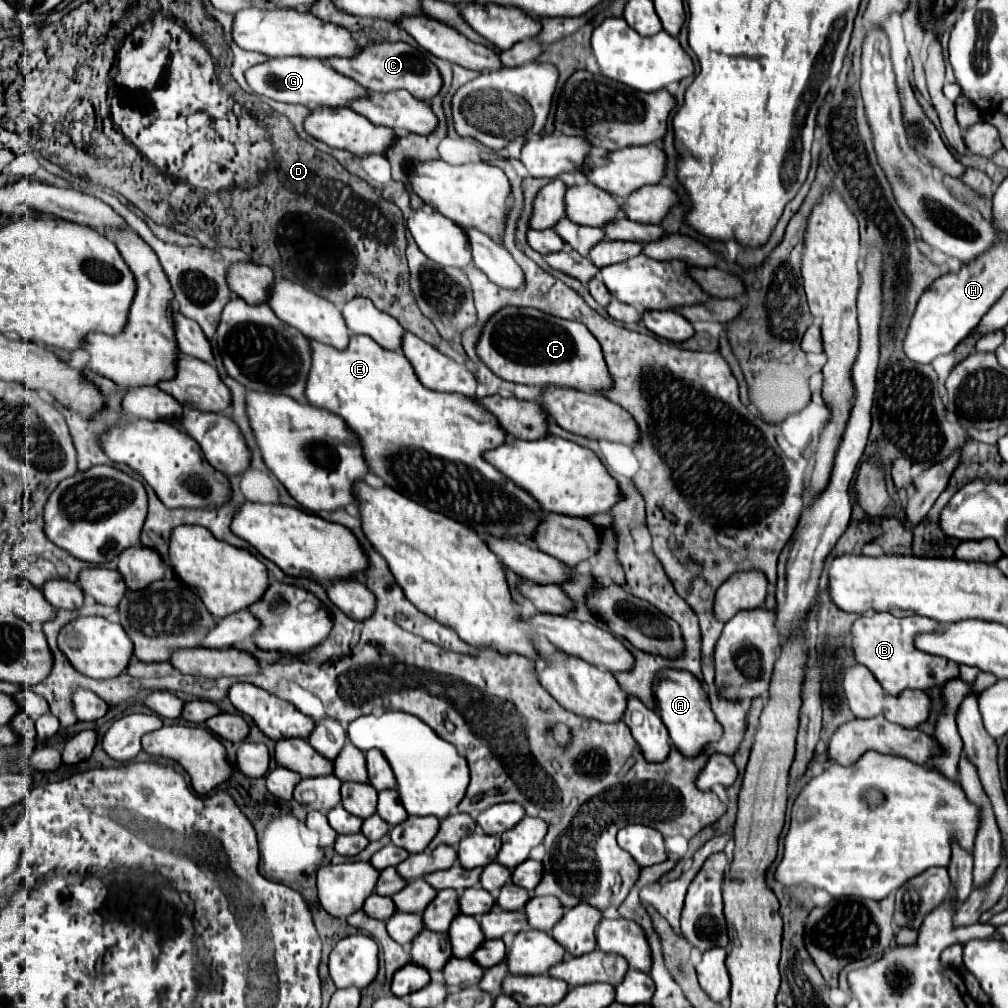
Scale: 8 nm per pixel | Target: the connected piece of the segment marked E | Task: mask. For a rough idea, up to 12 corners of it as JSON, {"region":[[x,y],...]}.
{"region":[[309,341],[307,401],[391,489],[477,533],[541,507],[483,453],[507,437],[403,353]]}

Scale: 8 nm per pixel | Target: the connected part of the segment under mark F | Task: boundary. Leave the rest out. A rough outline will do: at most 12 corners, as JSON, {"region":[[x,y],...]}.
{"region":[[503,307],[479,359],[501,379],[611,387],[579,321]]}

